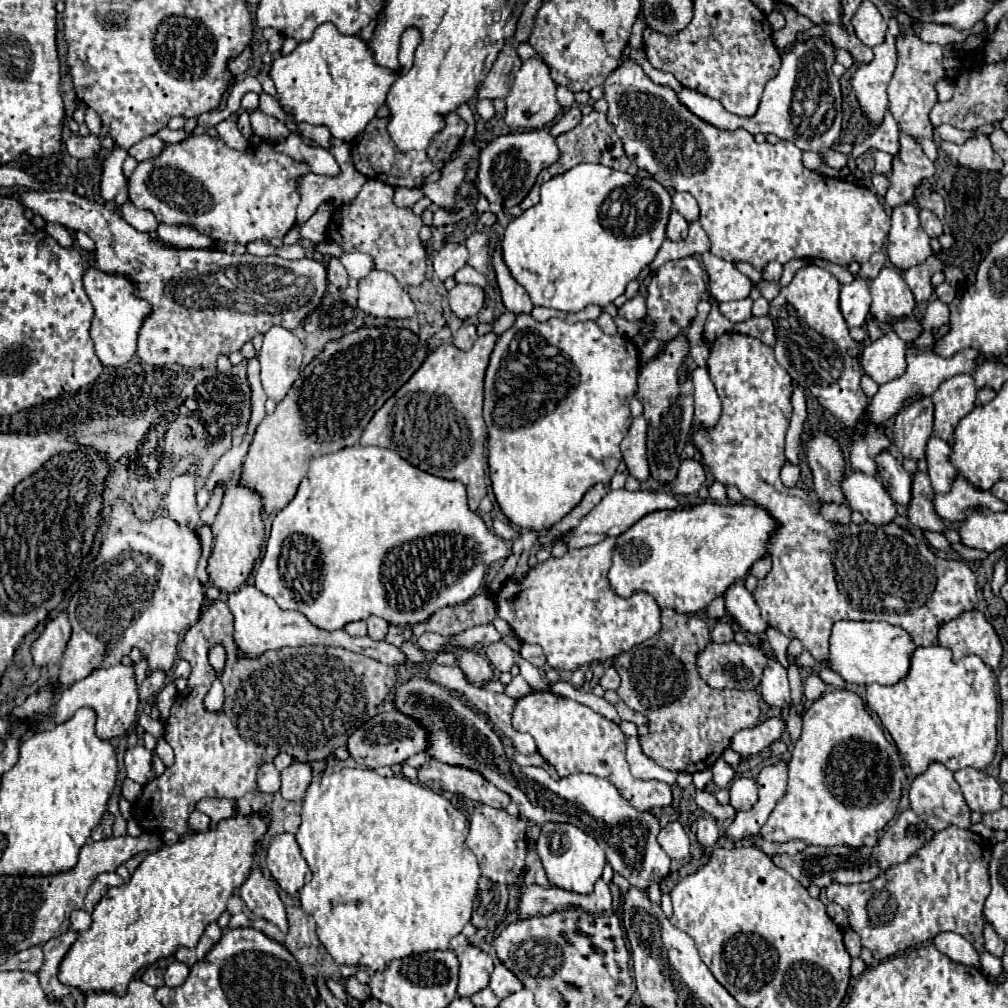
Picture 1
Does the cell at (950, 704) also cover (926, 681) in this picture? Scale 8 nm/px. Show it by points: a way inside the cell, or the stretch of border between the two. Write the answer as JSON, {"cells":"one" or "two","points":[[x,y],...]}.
{"cells":"one","points":[[938,706]]}

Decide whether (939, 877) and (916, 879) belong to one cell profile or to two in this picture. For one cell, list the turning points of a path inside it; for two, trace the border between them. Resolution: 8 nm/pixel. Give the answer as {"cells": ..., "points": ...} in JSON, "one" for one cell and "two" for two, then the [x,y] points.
{"cells":"one","points":[[927,884]]}

